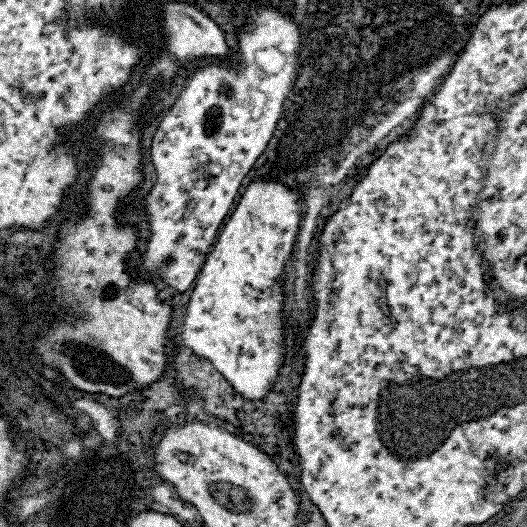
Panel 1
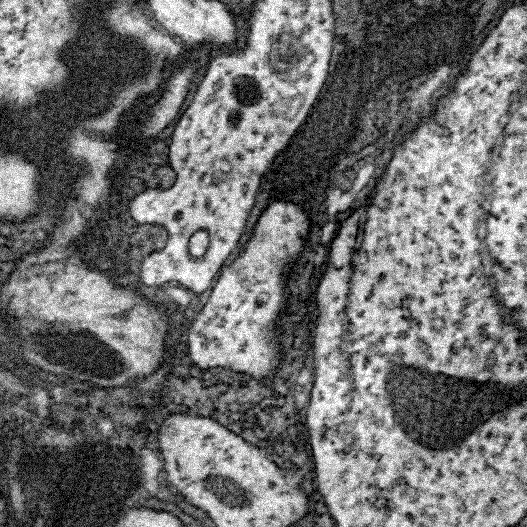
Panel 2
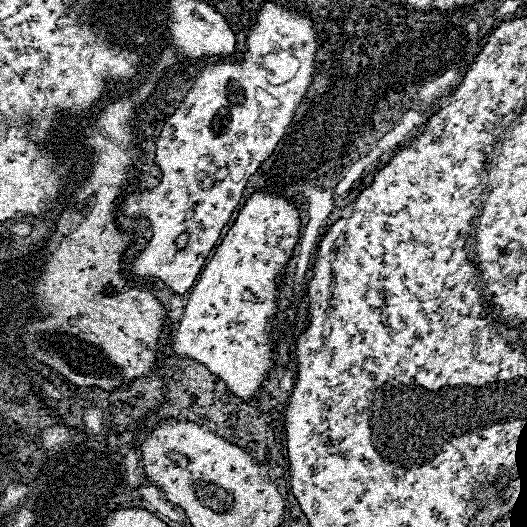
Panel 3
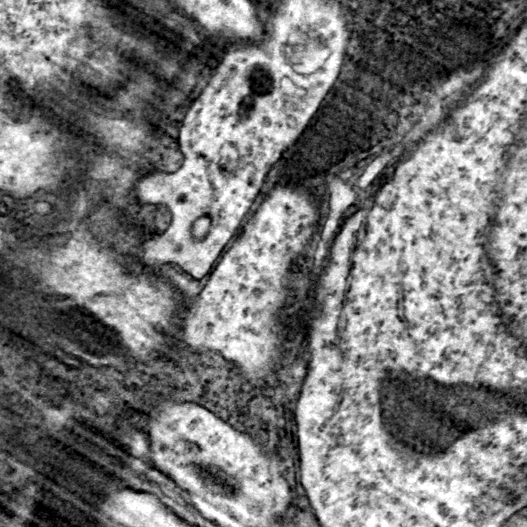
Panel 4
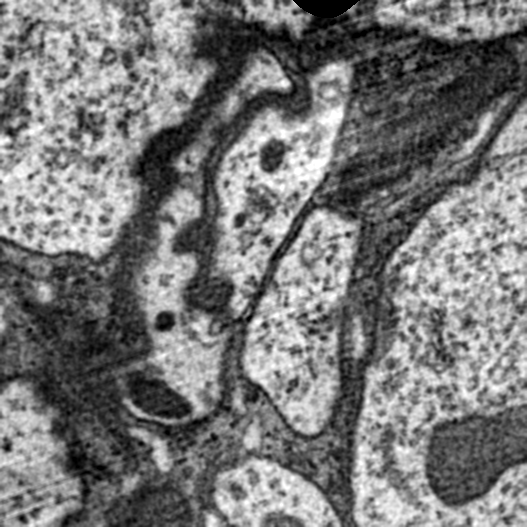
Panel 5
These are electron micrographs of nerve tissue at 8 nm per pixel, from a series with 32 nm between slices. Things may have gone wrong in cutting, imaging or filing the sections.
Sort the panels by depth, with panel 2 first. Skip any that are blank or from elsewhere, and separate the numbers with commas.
2, 4, 3, 1, 5

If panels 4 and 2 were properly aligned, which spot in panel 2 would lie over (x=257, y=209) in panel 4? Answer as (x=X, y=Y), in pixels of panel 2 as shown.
(x=254, y=220)

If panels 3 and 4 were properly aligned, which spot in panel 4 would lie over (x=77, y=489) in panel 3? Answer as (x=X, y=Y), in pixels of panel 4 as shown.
(x=87, y=470)

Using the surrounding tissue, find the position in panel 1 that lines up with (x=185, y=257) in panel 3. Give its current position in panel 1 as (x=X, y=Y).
(x=184, y=256)

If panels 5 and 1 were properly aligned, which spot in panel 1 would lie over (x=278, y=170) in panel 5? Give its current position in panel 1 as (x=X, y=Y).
(x=219, y=138)

